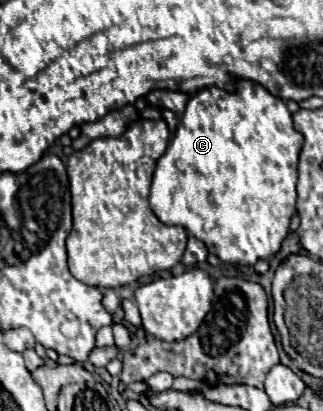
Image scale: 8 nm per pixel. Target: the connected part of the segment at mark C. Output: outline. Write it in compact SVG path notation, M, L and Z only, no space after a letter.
M237 80L233 92L221 90L221 88L203 88L203 90L195 92L189 98L185 114L181 116L181 120L177 124L177 130L171 136L171 142L169 142L165 154L157 160L157 166L155 166L155 172L153 172L151 194L149 194L151 208L163 224L183 226L197 240L205 242L209 252L217 254L223 262L253 266L259 258L269 258L273 254L277 254L279 248L281 248L281 242L285 240L285 236L289 232L289 222L291 222L291 216L295 214L295 200L297 200L297 192L295 192L295 186L297 186L297 158L299 158L301 146L303 146L303 134L299 134L293 128L293 120L291 120L291 112L287 110L287 104L281 98L269 94L261 84L255 84L255 82L249 82L249 80Z

